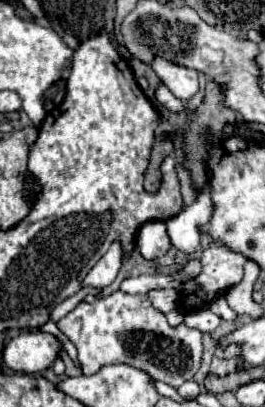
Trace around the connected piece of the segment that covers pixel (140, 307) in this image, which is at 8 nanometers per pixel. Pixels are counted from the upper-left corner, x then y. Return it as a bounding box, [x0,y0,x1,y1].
[57,291,203,389]

